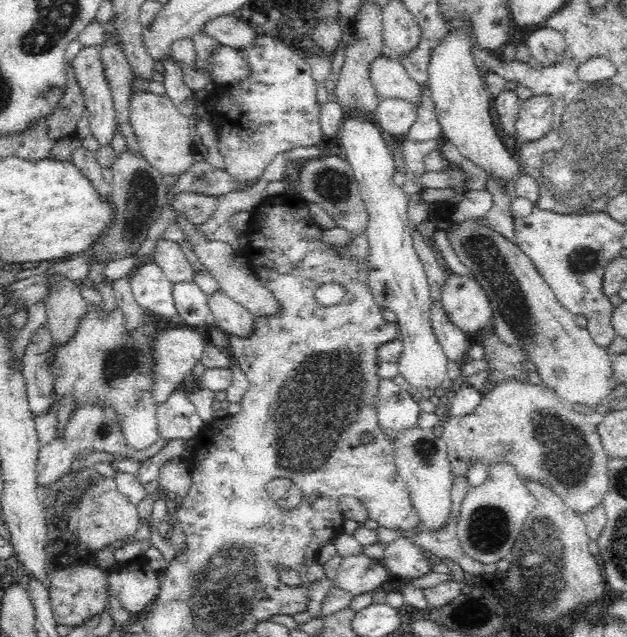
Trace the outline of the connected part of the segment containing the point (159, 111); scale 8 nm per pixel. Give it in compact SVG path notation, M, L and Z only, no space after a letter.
M134 90L130 96L130 121L138 139L139 151L163 176L182 175L195 162L188 118L186 114L180 113L168 94Z

